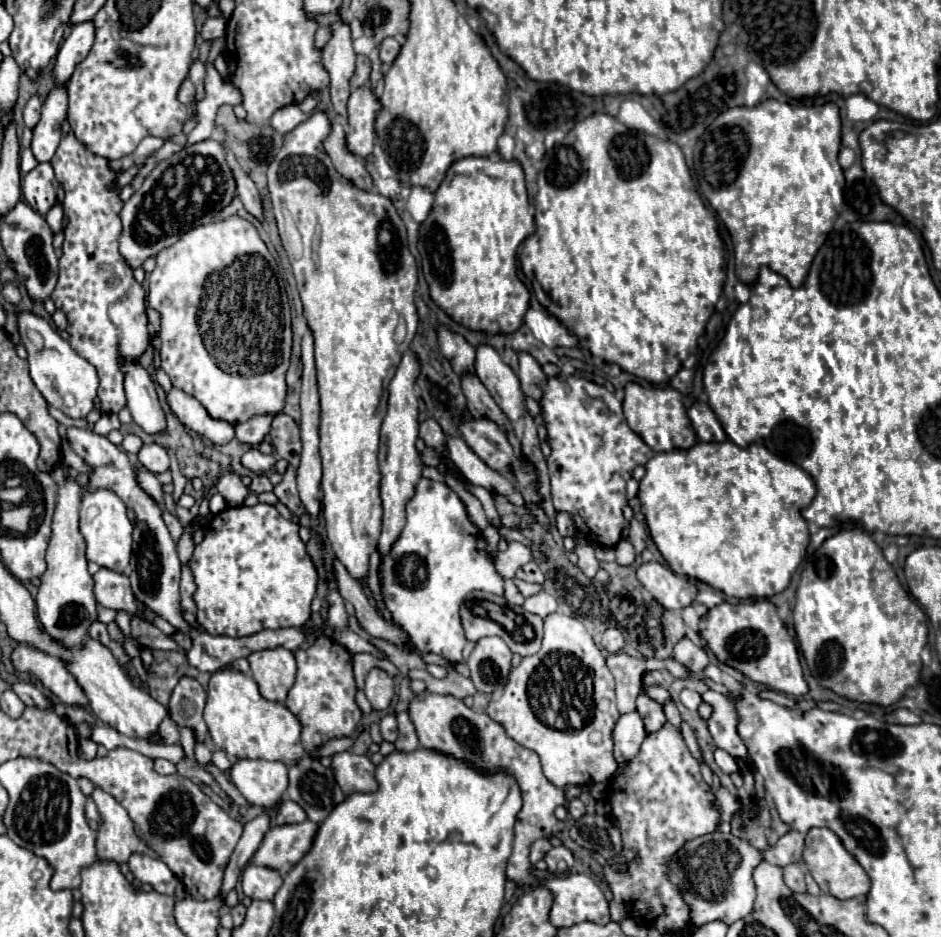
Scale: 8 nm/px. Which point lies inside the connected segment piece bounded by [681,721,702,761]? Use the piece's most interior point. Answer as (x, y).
(688, 733)

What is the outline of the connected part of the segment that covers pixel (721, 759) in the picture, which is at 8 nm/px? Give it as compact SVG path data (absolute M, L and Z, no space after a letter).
M717 748L714 752L714 760L719 768L726 772L726 774L732 774L732 772L740 772L738 768L738 762L730 756L726 751Z

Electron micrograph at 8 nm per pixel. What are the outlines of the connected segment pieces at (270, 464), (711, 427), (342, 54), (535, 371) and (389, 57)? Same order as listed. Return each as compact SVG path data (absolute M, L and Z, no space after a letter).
M250 448L248 454L242 456L242 466L254 470L254 472L266 472L270 468L274 468L274 458L272 456L264 456L260 450L256 448Z
M696 402L692 404L692 408L688 410L692 428L696 430L698 438L704 442L722 442L726 440L726 432L722 428L722 424L718 422L718 418L714 416L714 412L710 410L710 406L706 402Z
M342 20L330 24L332 38L322 48L322 64L330 74L332 106L340 116L346 116L346 102L350 98L350 76L354 74L356 52L350 40L350 26Z
M518 352L518 380L522 386L522 392L526 396L532 396L534 400L540 400L542 390L546 386L546 374L542 372L540 364L528 354L528 352Z
M386 38L378 50L380 50L380 60L390 66L394 62L396 54L400 52L400 40L398 38Z

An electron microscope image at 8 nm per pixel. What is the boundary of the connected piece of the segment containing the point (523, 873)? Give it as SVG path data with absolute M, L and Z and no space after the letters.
M426 692L424 696L410 702L408 714L416 726L420 746L436 748L454 758L464 758L472 766L482 768L482 770L506 768L518 780L524 804L522 804L522 810L518 812L518 820L516 820L516 828L514 828L514 832L516 832L514 850L508 860L506 874L510 880L514 880L518 884L538 882L534 876L530 876L530 868L532 868L532 864L528 860L530 844L538 838L550 838L552 834L556 834L564 828L564 822L556 820L554 808L558 804L566 802L564 792L558 790L554 784L550 784L548 778L542 774L538 754L520 746L512 738L508 738L504 728L500 724L496 724L488 714L468 708L462 700L458 700L450 694L444 696L444 694Z

